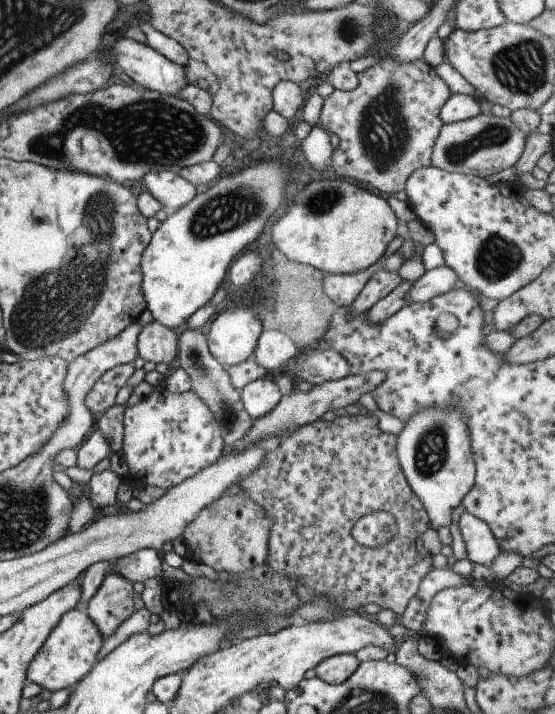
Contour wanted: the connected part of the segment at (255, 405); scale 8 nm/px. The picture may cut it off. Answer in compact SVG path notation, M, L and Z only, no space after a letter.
M262 377L246 384L241 390L242 404L244 410L253 418L258 420L260 416L266 416L276 408L276 404L283 397L282 392L275 383L273 377Z

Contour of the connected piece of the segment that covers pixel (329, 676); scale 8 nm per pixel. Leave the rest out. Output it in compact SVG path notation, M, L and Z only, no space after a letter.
M342 653L326 658L315 666L315 676L331 685L346 682L359 666L355 653Z

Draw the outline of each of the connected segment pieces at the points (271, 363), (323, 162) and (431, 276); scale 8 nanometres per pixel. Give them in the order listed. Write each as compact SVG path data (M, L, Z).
M270 329L264 330L258 338L258 344L252 356L262 368L266 368L270 373L275 371L279 373L286 369L291 359L298 354L298 350L288 335Z
M313 127L309 135L301 142L299 150L314 171L321 173L331 168L331 158L335 150L330 142L328 131Z
M444 264L442 268L426 270L423 276L414 281L406 302L428 302L435 296L450 292L458 280L458 274L448 264Z

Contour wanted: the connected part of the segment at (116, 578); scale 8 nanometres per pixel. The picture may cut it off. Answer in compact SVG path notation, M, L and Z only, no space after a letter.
M118 568L107 572L96 594L86 606L102 638L110 638L134 614L134 582L124 578Z

